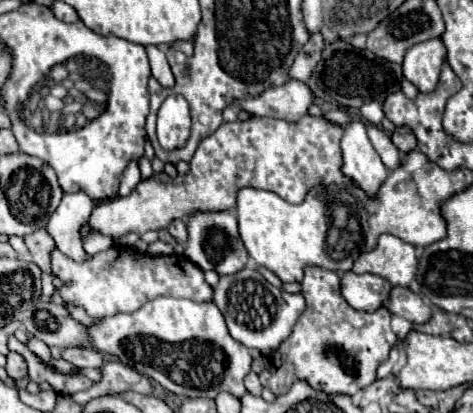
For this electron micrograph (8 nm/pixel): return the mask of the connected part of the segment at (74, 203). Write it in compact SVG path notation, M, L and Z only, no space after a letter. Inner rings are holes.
M85 192L65 194L59 208L53 212L47 224L47 230L55 240L55 246L75 262L91 260L79 238L79 228L91 216L93 206L93 198L89 198Z

